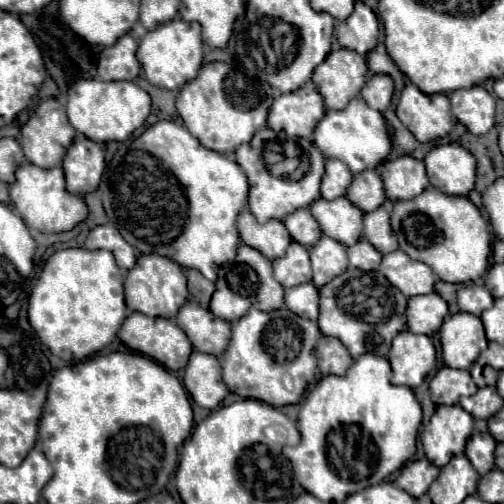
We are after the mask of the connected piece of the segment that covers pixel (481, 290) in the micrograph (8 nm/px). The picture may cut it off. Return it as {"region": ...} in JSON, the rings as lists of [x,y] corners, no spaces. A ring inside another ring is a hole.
{"region":[[[468,284],[468,286],[462,286],[458,290],[458,306],[464,312],[480,316],[492,304],[494,304],[494,298],[488,294],[488,290],[484,286]]]}

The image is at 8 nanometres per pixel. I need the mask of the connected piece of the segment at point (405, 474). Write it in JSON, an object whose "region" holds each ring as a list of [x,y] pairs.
{"region":[[[412,460],[400,470],[400,476],[396,478],[396,486],[412,494],[414,498],[420,498],[422,494],[426,494],[428,486],[438,478],[438,474],[440,470],[432,466],[432,462]]]}

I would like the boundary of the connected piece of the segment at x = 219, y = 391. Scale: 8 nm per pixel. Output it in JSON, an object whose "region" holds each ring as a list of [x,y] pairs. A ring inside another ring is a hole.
{"region":[[[204,352],[192,354],[184,372],[184,386],[194,402],[208,410],[218,408],[220,402],[228,396],[228,388],[222,382],[218,358]]]}

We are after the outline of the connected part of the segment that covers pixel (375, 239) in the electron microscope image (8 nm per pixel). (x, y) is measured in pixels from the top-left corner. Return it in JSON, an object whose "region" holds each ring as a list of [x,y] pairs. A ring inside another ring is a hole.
{"region":[[[386,200],[384,206],[376,208],[374,212],[364,214],[364,238],[380,250],[380,254],[388,254],[398,248],[398,242],[394,238],[392,226],[390,226],[390,214],[392,214],[392,202]]]}

